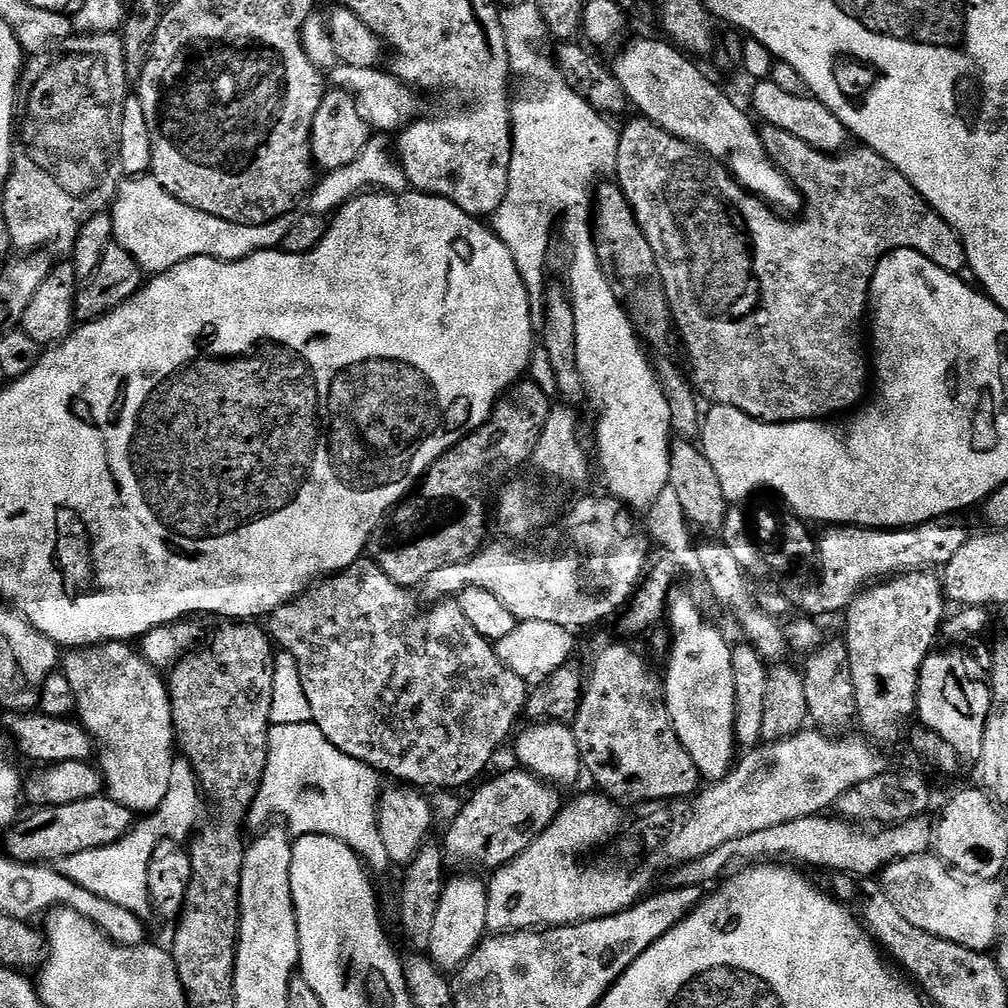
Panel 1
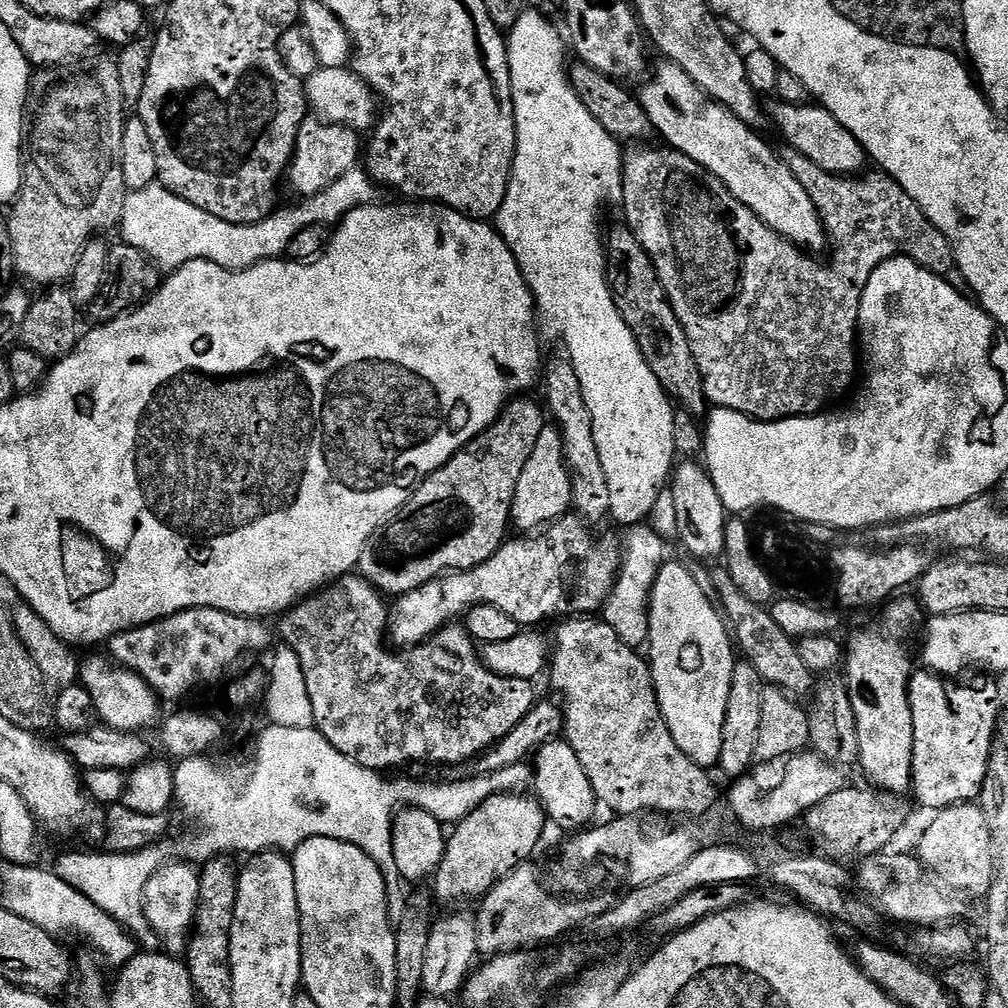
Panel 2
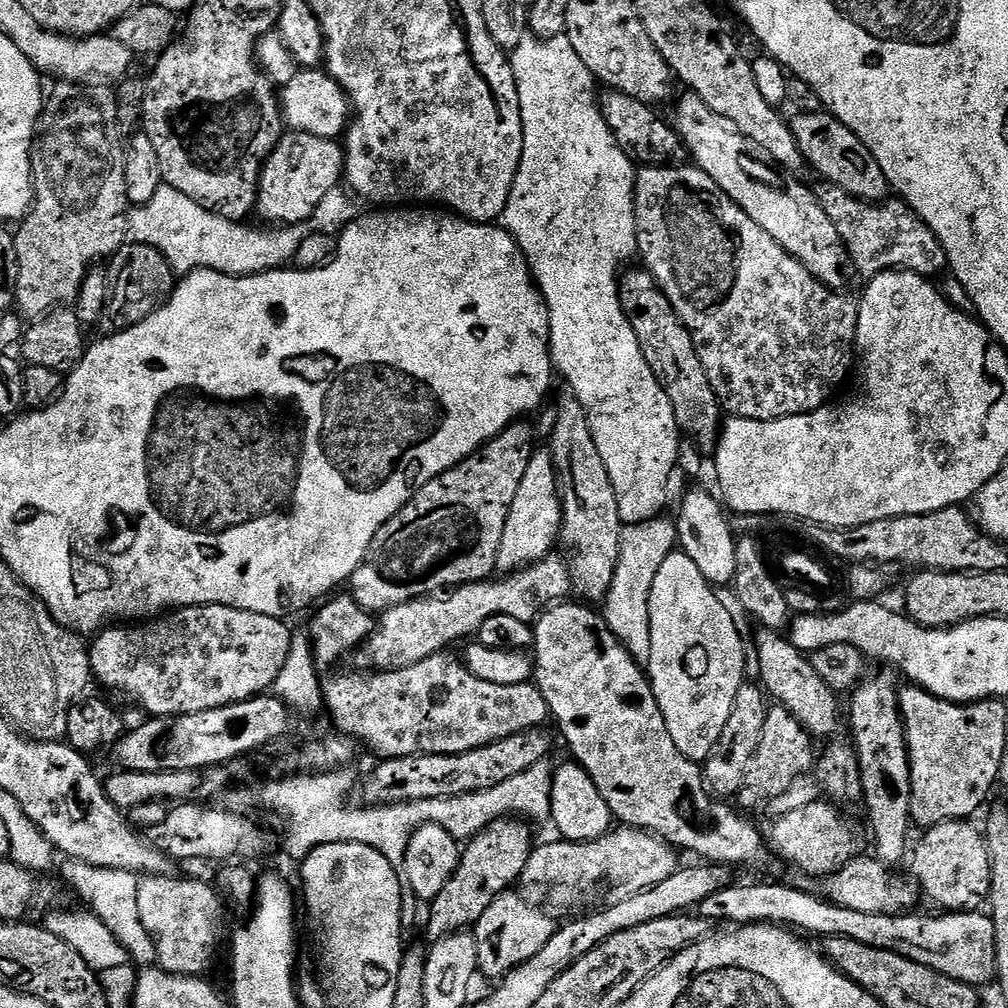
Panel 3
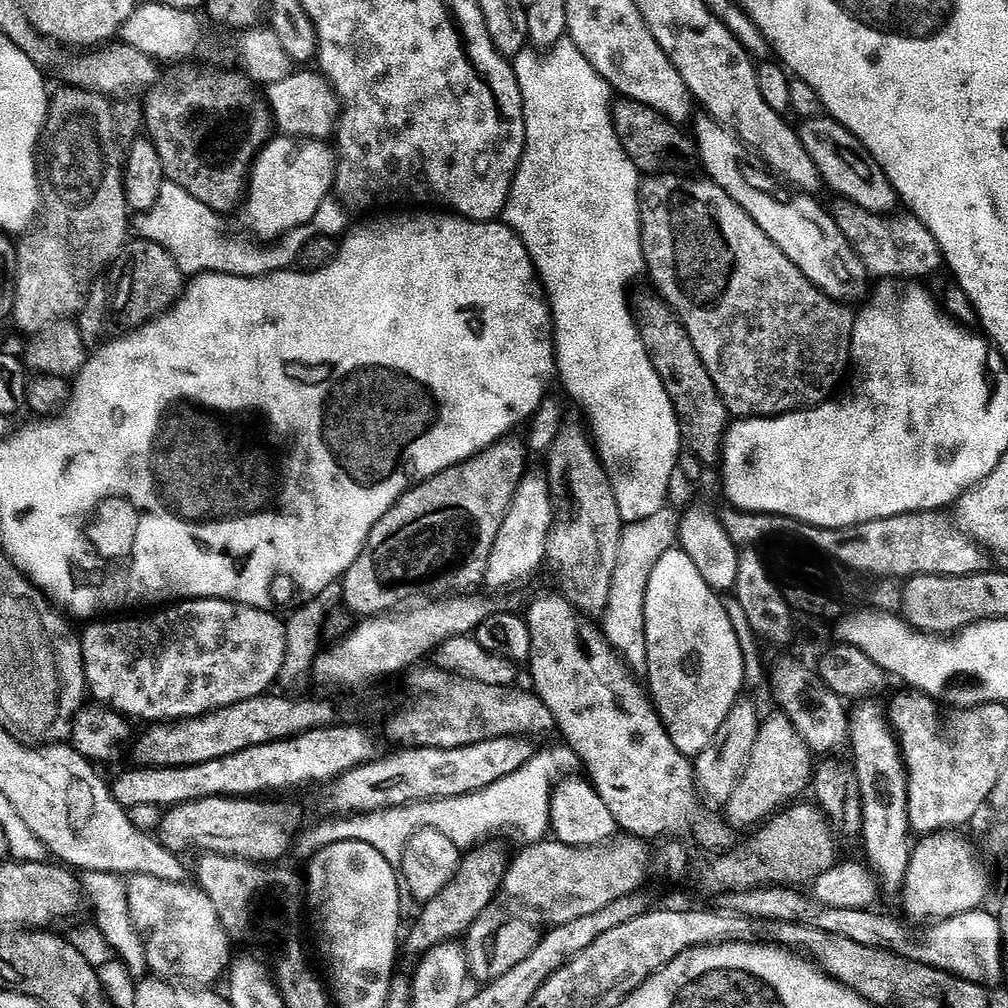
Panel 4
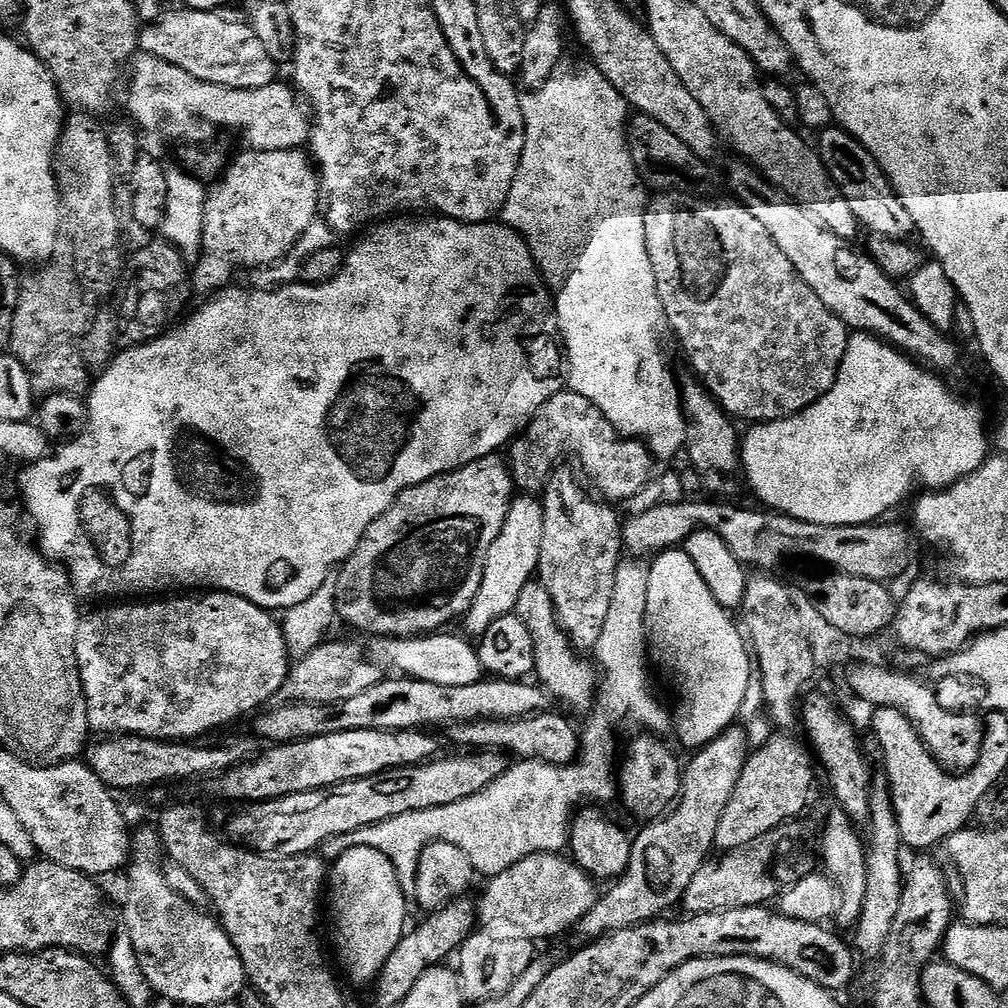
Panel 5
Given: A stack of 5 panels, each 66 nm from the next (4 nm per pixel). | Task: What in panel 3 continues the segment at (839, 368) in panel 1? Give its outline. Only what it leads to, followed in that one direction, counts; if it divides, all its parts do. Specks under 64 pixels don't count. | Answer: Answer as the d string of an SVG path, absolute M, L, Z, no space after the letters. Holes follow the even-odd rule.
M650 164L650 165L647 165L647 166L644 166L644 167L641 167L641 168L640 168L640 169L639 169L639 171L637 171L637 173L636 173L636 247L637 247L637 249L638 249L638 256L639 256L639 259L641 259L641 258L642 258L642 259L644 259L644 264L643 264L643 267L644 267L644 268L645 268L645 269L646 269L646 271L647 271L647 272L648 272L648 273L649 273L649 274L651 274L651 275L652 275L652 276L653 276L653 277L654 277L654 279L655 279L655 280L656 280L656 285L657 285L657 286L659 286L659 288L661 288L661 289L662 289L662 290L663 290L663 292L664 292L664 293L665 293L665 294L666 294L666 298L667 298L667 299L668 299L668 301L669 301L669 302L671 302L671 303L672 303L672 305L673 305L673 306L674 306L674 310L675 310L675 311L676 311L676 313L677 313L677 314L678 314L678 318L679 318L679 319L680 319L680 321L682 321L682 323L684 323L684 325L685 325L685 326L686 326L686 330L690 330L690 338L691 338L691 339L692 339L692 341L693 341L693 342L694 342L694 346L695 346L695 347L696 347L696 349L697 349L697 350L698 350L698 358L702 358L702 366L706 366L706 374L707 374L707 375L708 375L708 377L709 377L709 378L710 378L710 386L714 386L714 390L715 390L715 391L716 391L716 396L717 396L717 397L718 397L718 399L719 399L719 400L720 400L720 402L721 402L721 405L722 405L722 408L723 408L723 411L724 411L724 412L725 412L725 413L728 413L728 414L731 414L731 415L732 415L732 416L745 416L745 418L747 418L747 420L781 420L781 419L782 419L782 418L786 418L786 417L787 417L787 416L801 416L801 415L802 415L802 414L806 414L806 413L807 413L807 412L817 412L817 410L818 410L818 409L819 409L819 408L823 408L823 407L825 407L825 405L827 405L827 404L828 404L828 403L829 403L829 401L831 401L831 400L832 400L832 399L833 399L833 397L832 397L832 398L831 398L831 396L832 396L832 395L834 395L834 394L835 394L835 392L836 392L836 387L838 387L838 386L839 386L839 384L840 384L840 383L842 383L842 382L843 382L843 380L844 380L844 379L846 379L846 378L847 378L847 376L848 376L848 379L849 379L849 376L850 376L850 369L851 369L851 368L852 368L852 367L853 367L853 364L854 364L854 349L855 349L855 346L856 346L856 309L857 309L857 307L858 307L858 300L857 300L857 297L856 297L856 296L855 296L855 295L854 295L854 296L853 296L853 297L852 297L852 296L843 296L843 295L844 295L844 294L845 294L845 293L844 293L844 292L843 292L843 291L840 291L840 290L833 290L833 289L831 289L831 288L829 288L829 287L828 287L828 285L827 285L827 284L824 284L824 283L822 283L822 281L821 281L821 280L819 280L819 279L818 279L818 278L814 278L814 274L810 274L810 270L806 270L806 266L802 266L802 262L798 262L798 261L797 261L797 260L795 260L795 259L794 259L794 257L792 257L792 256L791 256L791 254L789 254L789 252L787 252L787 251L786 251L786 250L782 250L782 246L778 246L778 242L774 242L774 238L770 238L770 234L766 234L766 230L762 230L762 226L758 226L758 222L754 222L754 218L750 218L750 217L749 217L749 216L747 216L747 215L746 215L746 214L745 214L745 213L744 213L744 212L743 212L743 210L741 210L741 208L739 208L739 206L737 206L737 204L736 204L736 203L735 203L735 202L734 202L734 201L732 201L732 200L731 200L731 199L730 199L730 197L729 197L729 196L728 196L728 195L726 195L726 194L725 194L725 192L723 192L723 190L721 190L721 188L720 188L720 187L718 187L718 186L717 186L717 184L716 184L716 183L715 183L715 182L714 182L714 178L710 178L710 174L706 174L706 173L705 173L705 172L703 172L703 170L701 170L701 169L700 169L700 168L698 168L698 167L695 167L695 166L689 166L689 168L676 168L676 167L680 167L680 166L661 166L661 165L658 165L658 164ZM827 182L821 183L818 188L818 199L820 205L830 214L830 218L838 226L838 234L844 240L844 245L848 248L851 263L860 272L865 272L865 277L871 278L879 272L889 270L903 270L906 272L916 272L919 276L936 278L940 271L948 268L948 255L945 254L943 246L938 242L938 238L930 230L926 222L922 222L920 217L899 198L885 199L883 202L869 202L859 196L851 196L846 190Z

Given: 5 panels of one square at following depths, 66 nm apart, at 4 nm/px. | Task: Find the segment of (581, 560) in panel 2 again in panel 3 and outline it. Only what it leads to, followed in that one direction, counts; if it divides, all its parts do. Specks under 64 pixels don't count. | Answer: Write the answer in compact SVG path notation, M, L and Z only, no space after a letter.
M549 554L536 563L527 565L511 574L504 574L497 578L478 580L474 584L462 584L451 589L447 594L437 595L435 598L421 598L408 600L405 604L396 604L392 608L385 608L373 627L371 635L366 641L368 660L373 669L387 670L389 668L405 668L406 665L419 661L443 651L455 640L463 636L471 637L480 629L480 621L494 614L510 614L510 618L518 618L522 622L532 624L545 606L553 605L565 599L564 595L572 592L572 580L568 577L568 566L563 559L555 554Z

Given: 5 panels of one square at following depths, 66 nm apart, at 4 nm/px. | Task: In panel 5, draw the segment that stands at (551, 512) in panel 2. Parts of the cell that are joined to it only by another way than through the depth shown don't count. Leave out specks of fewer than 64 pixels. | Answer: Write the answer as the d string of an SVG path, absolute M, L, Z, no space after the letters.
M528 494L517 495L508 508L506 522L502 522L502 530L498 530L498 538L494 538L494 546L486 554L480 589L463 617L469 637L479 638L490 622L515 613L519 592L537 575L540 566L543 525L543 503Z

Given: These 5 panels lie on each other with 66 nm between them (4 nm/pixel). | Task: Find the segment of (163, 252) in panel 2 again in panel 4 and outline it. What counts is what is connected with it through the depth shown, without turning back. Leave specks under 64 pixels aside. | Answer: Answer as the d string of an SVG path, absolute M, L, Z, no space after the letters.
M165 182L162 194L158 194L158 202L154 202L150 211L143 213L137 219L140 220L137 224L135 221L134 228L135 231L136 228L140 231L137 233L143 239L165 248L174 258L174 262L178 262L185 277L195 278L206 272L220 272L223 276L264 278L273 276L276 272L289 271L299 261L305 246L317 236L339 237L349 227L344 215L346 215L345 209L339 203L332 200L325 201L318 214L314 214L310 226L296 228L287 236L280 237L279 241L271 246L254 248L244 240L230 240L224 236L220 230L221 217L217 213L202 202L198 202L198 198L186 194L182 186Z

